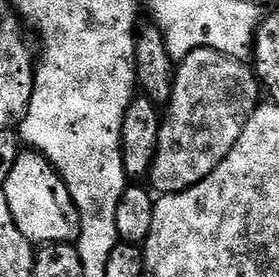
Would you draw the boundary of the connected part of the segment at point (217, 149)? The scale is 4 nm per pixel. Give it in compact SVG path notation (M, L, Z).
M205 47L192 51L185 59L179 60L172 80L172 96L160 124L158 149L150 172L151 190L160 195L176 195L201 183L228 156L246 121L261 102L260 95L262 96L261 84L256 78L255 70L247 62L232 59Z

